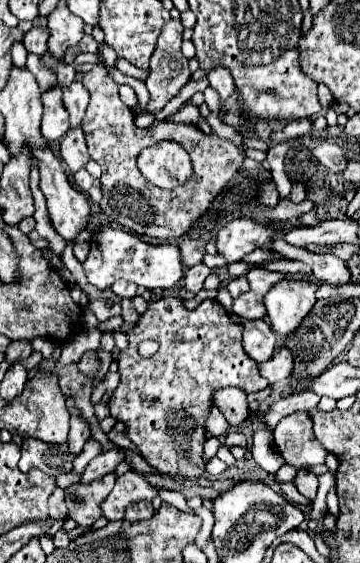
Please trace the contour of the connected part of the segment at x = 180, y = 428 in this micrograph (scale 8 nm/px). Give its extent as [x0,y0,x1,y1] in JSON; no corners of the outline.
[109,297,269,477]

